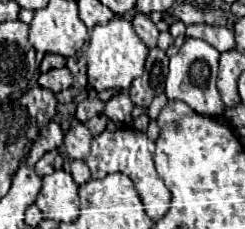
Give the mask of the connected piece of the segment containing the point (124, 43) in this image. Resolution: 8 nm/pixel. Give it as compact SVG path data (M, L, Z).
M116 16L106 26L94 26L90 34L90 44L88 44L88 84L96 92L130 90L132 80L144 72L146 54L148 54L148 48L136 36L130 20Z

